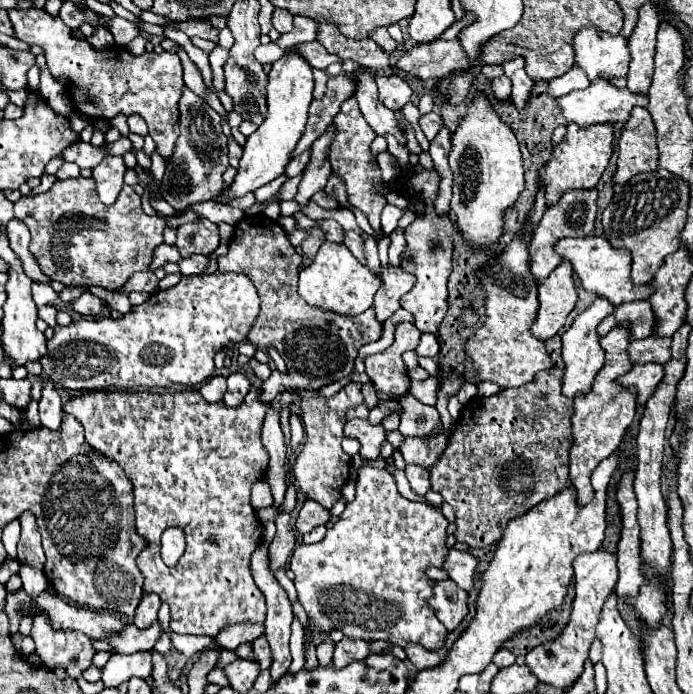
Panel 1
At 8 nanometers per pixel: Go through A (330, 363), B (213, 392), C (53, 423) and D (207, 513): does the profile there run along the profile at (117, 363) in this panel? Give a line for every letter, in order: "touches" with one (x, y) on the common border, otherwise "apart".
A: touches (256, 291)
B: touches (205, 381)
C: touches (53, 382)
D: touches (125, 390)

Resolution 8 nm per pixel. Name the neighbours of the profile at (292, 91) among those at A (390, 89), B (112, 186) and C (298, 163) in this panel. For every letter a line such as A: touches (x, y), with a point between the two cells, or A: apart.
A: apart
B: apart
C: touches (288, 164)

